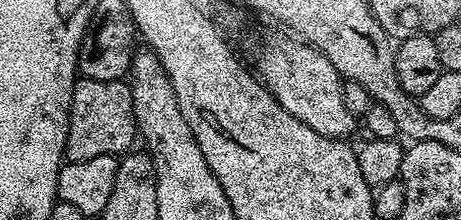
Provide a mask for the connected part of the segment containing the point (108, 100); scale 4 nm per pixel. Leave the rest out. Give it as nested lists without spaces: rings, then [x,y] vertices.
[[[79,76],[74,82],[70,126],[66,140],[66,161],[96,159],[96,155],[122,155],[131,148],[135,137],[134,100],[125,80],[105,81]]]

